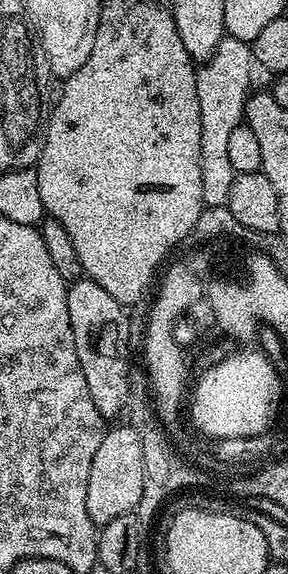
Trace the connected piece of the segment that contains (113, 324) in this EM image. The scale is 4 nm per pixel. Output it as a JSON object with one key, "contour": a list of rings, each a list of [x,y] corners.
{"contour":[[[82,276],[68,287],[70,328],[74,332],[74,348],[82,364],[82,376],[90,388],[90,400],[105,420],[112,420],[119,410],[125,409],[129,399],[128,380],[128,314],[102,284]]]}

